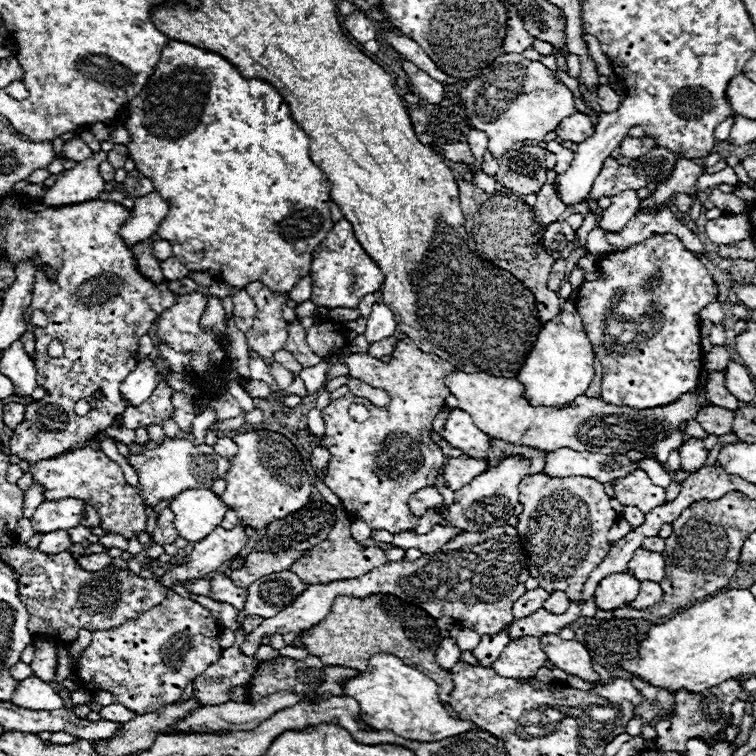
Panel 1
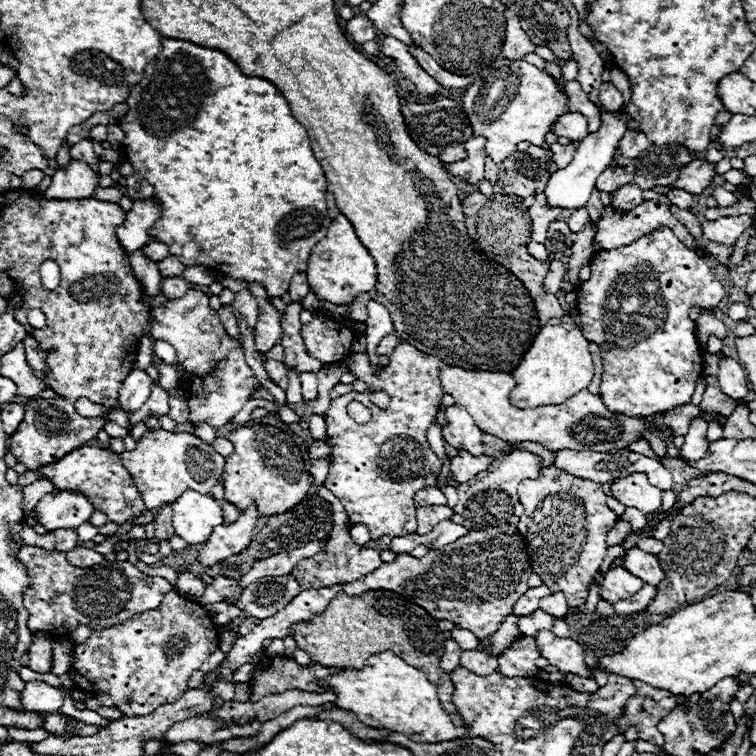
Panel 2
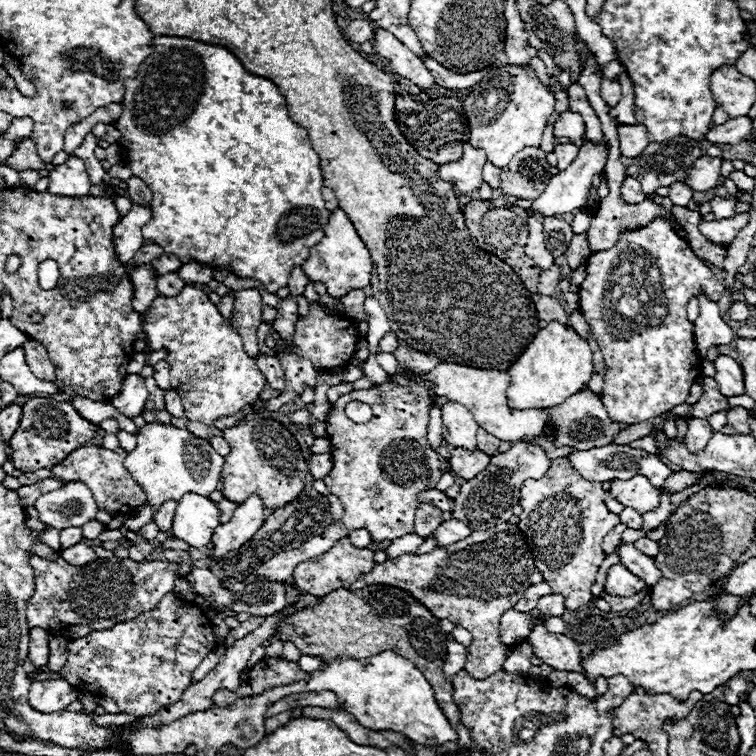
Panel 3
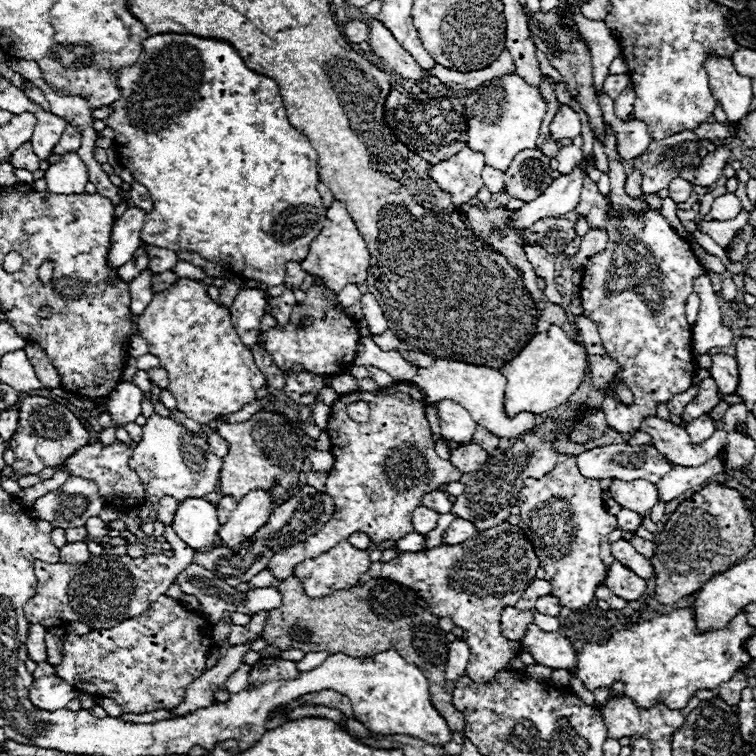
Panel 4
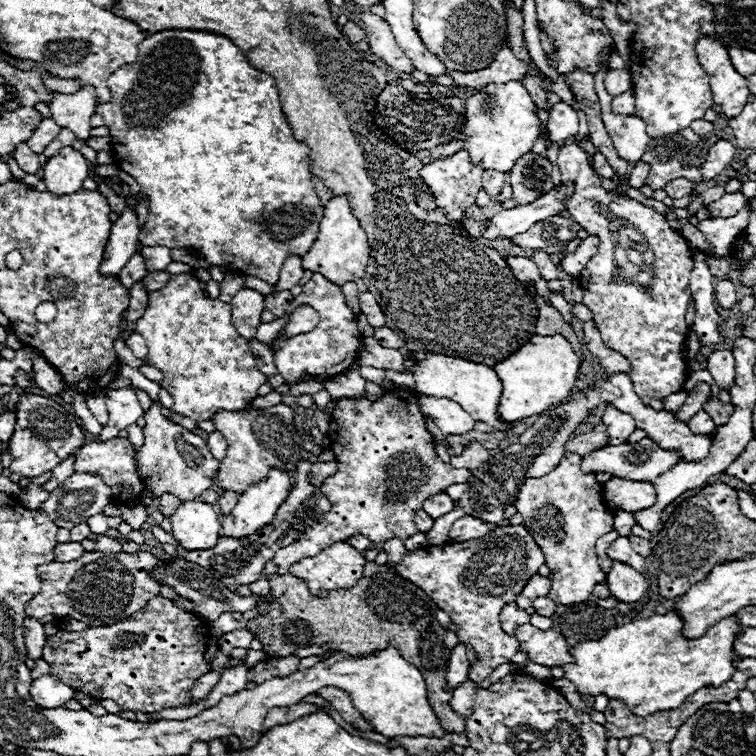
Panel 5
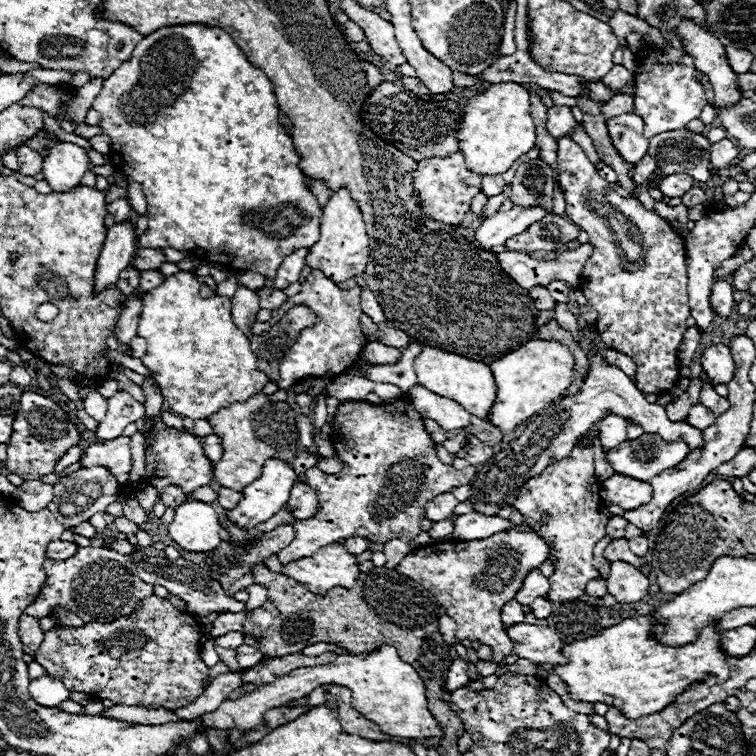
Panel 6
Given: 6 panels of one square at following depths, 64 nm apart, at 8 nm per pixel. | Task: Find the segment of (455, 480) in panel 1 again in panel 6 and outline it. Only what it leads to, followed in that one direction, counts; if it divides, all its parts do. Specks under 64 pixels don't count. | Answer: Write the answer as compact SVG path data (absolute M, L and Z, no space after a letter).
M470 436L468 438L468 446L466 446L466 456L464 458L454 458L452 466L456 468L466 468L466 466L478 466L482 462L486 462L488 458L492 458L492 448L484 446L478 438Z

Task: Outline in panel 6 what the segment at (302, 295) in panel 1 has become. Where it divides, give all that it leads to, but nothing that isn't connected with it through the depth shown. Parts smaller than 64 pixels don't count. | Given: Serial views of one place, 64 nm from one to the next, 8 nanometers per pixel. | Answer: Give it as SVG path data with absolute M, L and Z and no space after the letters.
M298 250L296 254L290 254L288 258L284 258L284 262L280 264L280 270L276 272L276 280L274 280L274 288L288 288L290 284L298 282L300 272L304 268L304 258L306 258L308 250Z

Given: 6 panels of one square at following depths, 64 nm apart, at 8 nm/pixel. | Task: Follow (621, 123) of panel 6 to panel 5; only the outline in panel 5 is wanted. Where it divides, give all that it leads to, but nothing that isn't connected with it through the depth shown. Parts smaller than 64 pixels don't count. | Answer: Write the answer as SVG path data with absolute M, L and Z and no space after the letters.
M598 70L594 76L598 100L602 104L602 120L604 126L614 142L614 148L618 156L626 162L638 162L638 158L646 152L646 146L650 142L650 136L646 134L646 122L636 116L618 116L612 114L612 98L606 94L604 78L608 74L606 70Z

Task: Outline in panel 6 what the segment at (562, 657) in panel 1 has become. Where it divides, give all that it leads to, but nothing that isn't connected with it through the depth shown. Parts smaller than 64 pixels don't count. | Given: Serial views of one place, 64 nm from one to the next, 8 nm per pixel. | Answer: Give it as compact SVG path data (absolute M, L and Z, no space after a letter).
M516 624L510 626L508 636L516 640L516 656L526 658L534 664L566 664L568 660L562 656L564 642L552 628L542 628L534 624Z

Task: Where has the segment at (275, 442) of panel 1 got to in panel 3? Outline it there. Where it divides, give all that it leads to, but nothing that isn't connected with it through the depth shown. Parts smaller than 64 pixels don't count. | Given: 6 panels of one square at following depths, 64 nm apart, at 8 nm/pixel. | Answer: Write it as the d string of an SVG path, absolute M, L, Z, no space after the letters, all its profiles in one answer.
M254 414L240 426L224 428L222 438L230 442L232 448L230 454L226 456L224 470L222 470L224 498L242 504L248 496L256 494L264 500L266 510L278 510L282 506L288 506L292 500L300 496L308 480L308 464L304 460L302 450L300 454L278 454L282 452L286 438L292 438L294 442L294 436L282 424Z

